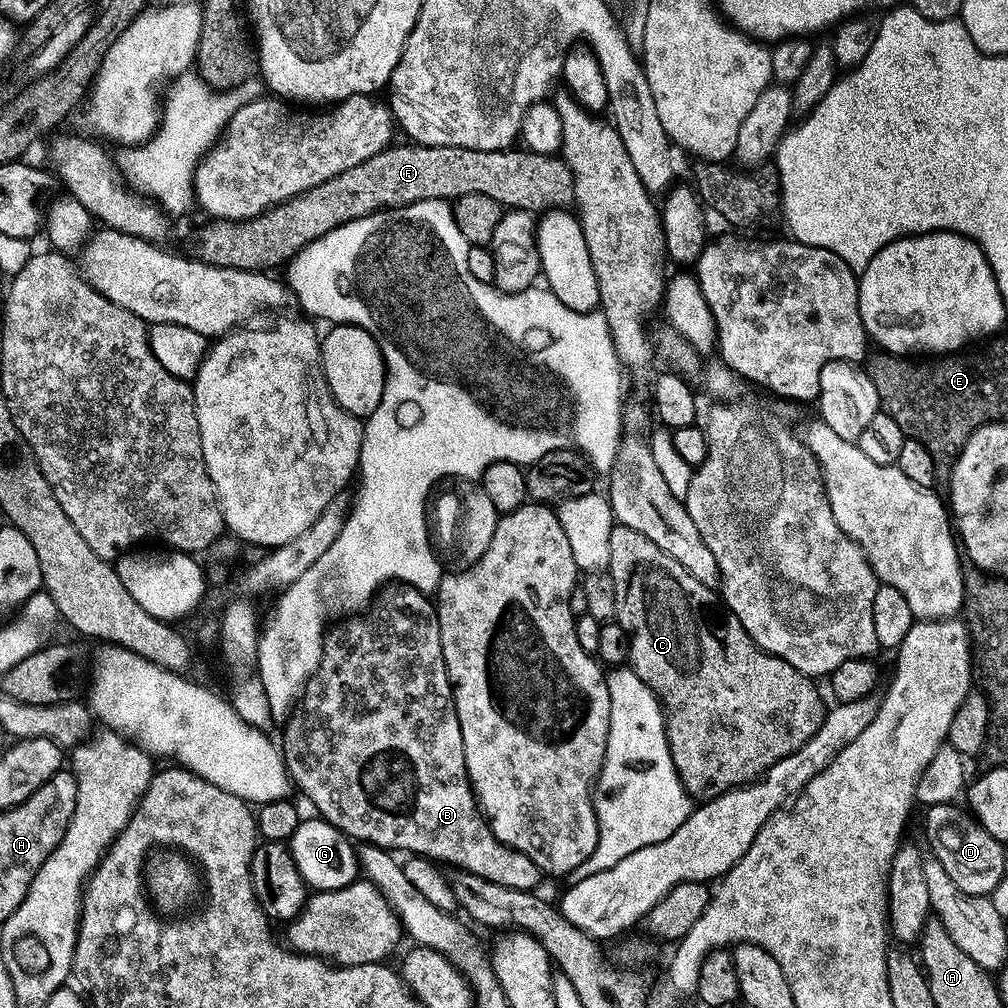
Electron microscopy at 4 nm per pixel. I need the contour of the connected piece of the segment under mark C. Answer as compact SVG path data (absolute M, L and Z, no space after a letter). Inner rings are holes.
M622 523L613 526L610 530L610 562L606 571L612 577L616 591L614 620L628 634L627 663L636 671L638 678L642 678L642 682L646 682L646 686L650 686L652 693L660 699L660 707L664 710L664 729L668 735L668 745L676 767L676 777L682 782L682 786L688 791L693 801L707 802L716 796L721 796L724 792L731 792L733 788L739 788L763 776L768 768L774 766L780 759L786 758L787 755L794 754L796 750L809 742L810 738L814 737L815 732L822 726L826 715L824 700L820 697L819 690L816 689L817 681L811 676L800 673L782 658L772 656L760 649L746 634L746 630L742 628L738 618L727 610L721 610L722 604L719 599L712 600L713 589L698 582L698 578L694 578L694 574L690 574L678 562L674 562L674 558L670 558L670 554L666 554L661 548L654 546L654 542L650 542L650 538L646 538L646 534L638 534L638 530L630 530L630 526ZM718 610L720 613L716 616L715 632L712 629L712 612Z

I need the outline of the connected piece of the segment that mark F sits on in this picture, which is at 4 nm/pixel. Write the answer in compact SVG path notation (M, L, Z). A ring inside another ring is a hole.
M419 142L397 143L384 151L374 154L366 162L314 186L309 192L301 196L294 196L274 208L269 208L261 216L251 216L248 220L217 220L209 219L192 240L200 244L198 258L202 263L214 267L237 268L247 272L262 272L276 270L279 266L287 265L288 261L296 256L309 244L324 236L330 230L342 226L351 220L361 220L371 212L378 212L385 208L401 208L403 204L413 204L419 200L440 200L455 198L466 194L490 194L499 204L527 208L533 213L540 214L549 206L564 206L573 199L572 171L569 170L563 159L547 160L540 152L516 152L505 150L502 152L479 152L469 148L429 148Z

